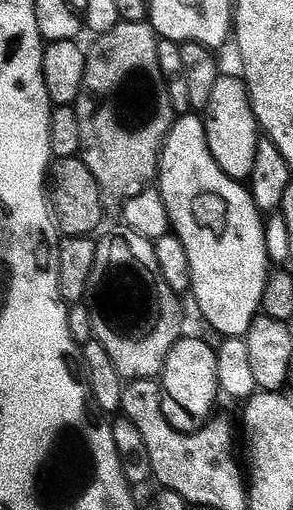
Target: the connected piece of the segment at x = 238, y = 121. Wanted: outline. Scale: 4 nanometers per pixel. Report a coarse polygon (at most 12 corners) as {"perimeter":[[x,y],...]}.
{"perimeter":[[219,76],[204,112],[220,171],[249,182],[260,140],[241,76]]}

